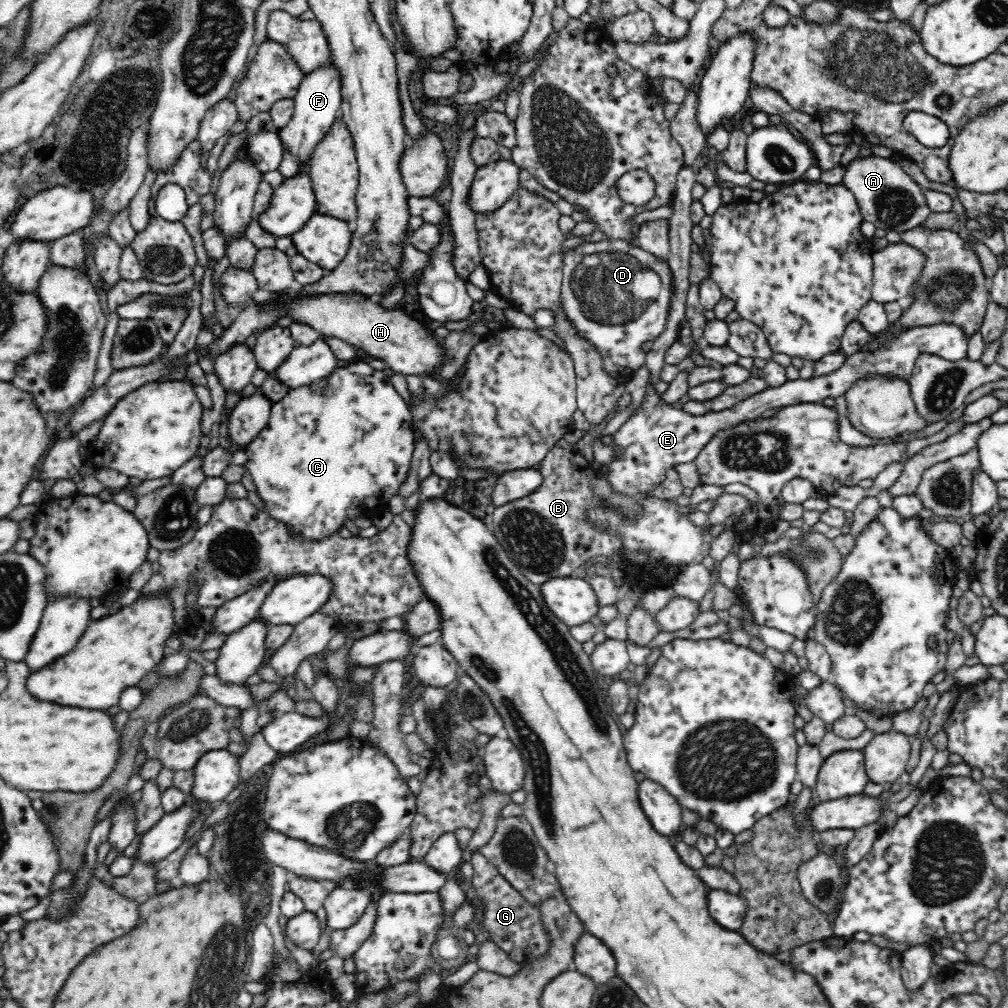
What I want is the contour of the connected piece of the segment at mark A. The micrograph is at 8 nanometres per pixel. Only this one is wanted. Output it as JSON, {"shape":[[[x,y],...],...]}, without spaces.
{"shape":[[[870,156],[862,160],[854,159],[846,166],[844,186],[856,195],[856,201],[864,221],[871,222],[875,228],[887,233],[906,233],[920,227],[931,214],[927,206],[924,189],[916,184],[904,170],[898,160]]]}

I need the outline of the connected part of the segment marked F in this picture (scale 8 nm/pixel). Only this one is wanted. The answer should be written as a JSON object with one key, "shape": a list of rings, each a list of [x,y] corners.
{"shape":[[[331,60],[302,79],[297,93],[292,98],[295,108],[293,116],[284,128],[278,130],[283,149],[286,149],[286,153],[290,153],[294,157],[297,166],[310,162],[316,145],[324,138],[325,134],[328,134],[334,121],[340,116],[342,102],[340,88],[342,88],[340,73]]]}

